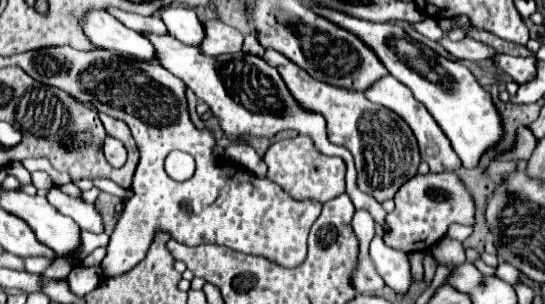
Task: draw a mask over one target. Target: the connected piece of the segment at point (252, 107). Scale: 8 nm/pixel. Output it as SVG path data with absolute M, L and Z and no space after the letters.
M142 33L142 35L148 37L152 47L156 49L158 63L166 67L170 73L174 73L176 77L180 77L198 95L200 101L210 105L212 113L218 117L222 129L230 139L246 137L246 135L274 137L282 129L294 129L302 135L310 135L314 139L316 149L320 149L324 155L336 155L346 161L346 193L354 201L354 207L368 209L378 225L384 223L386 217L384 207L374 197L362 193L356 185L356 167L352 153L328 141L324 117L318 113L304 111L288 93L278 71L272 69L264 59L250 53L204 57L196 47L184 45L170 35L154 35L154 33Z

